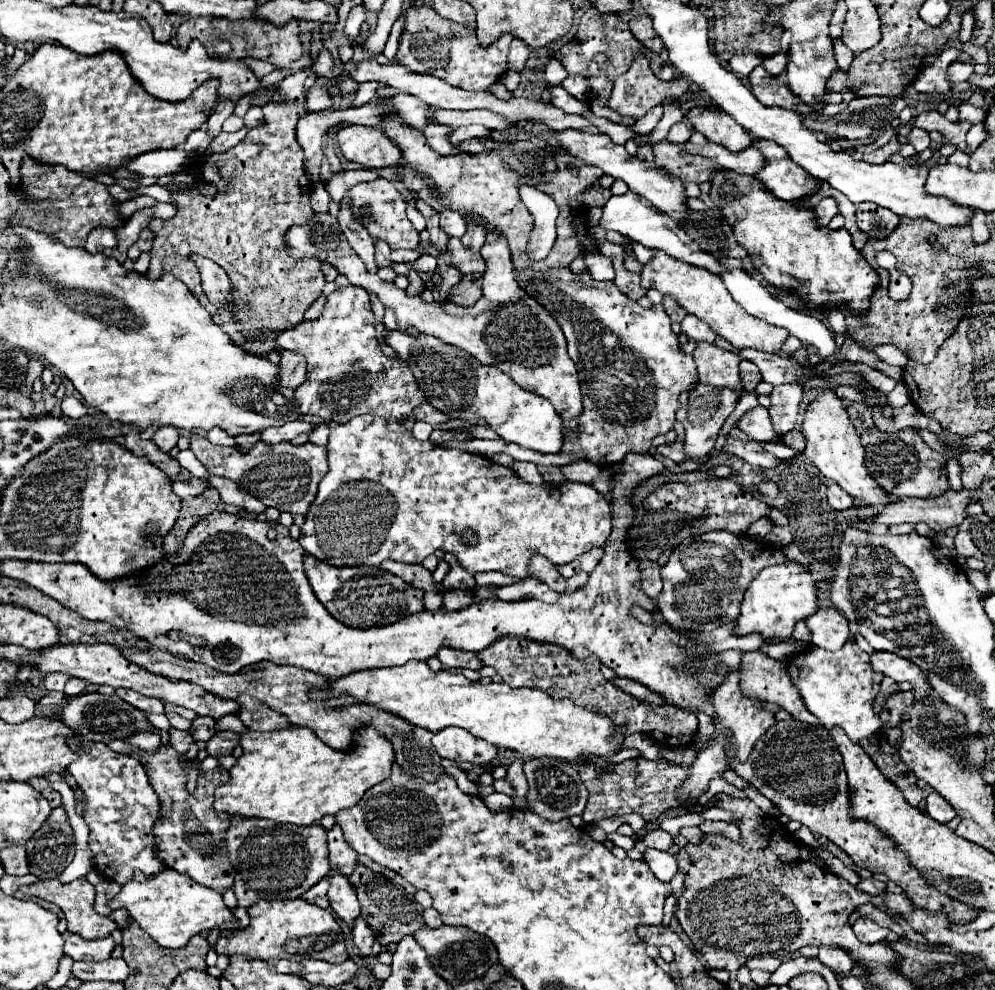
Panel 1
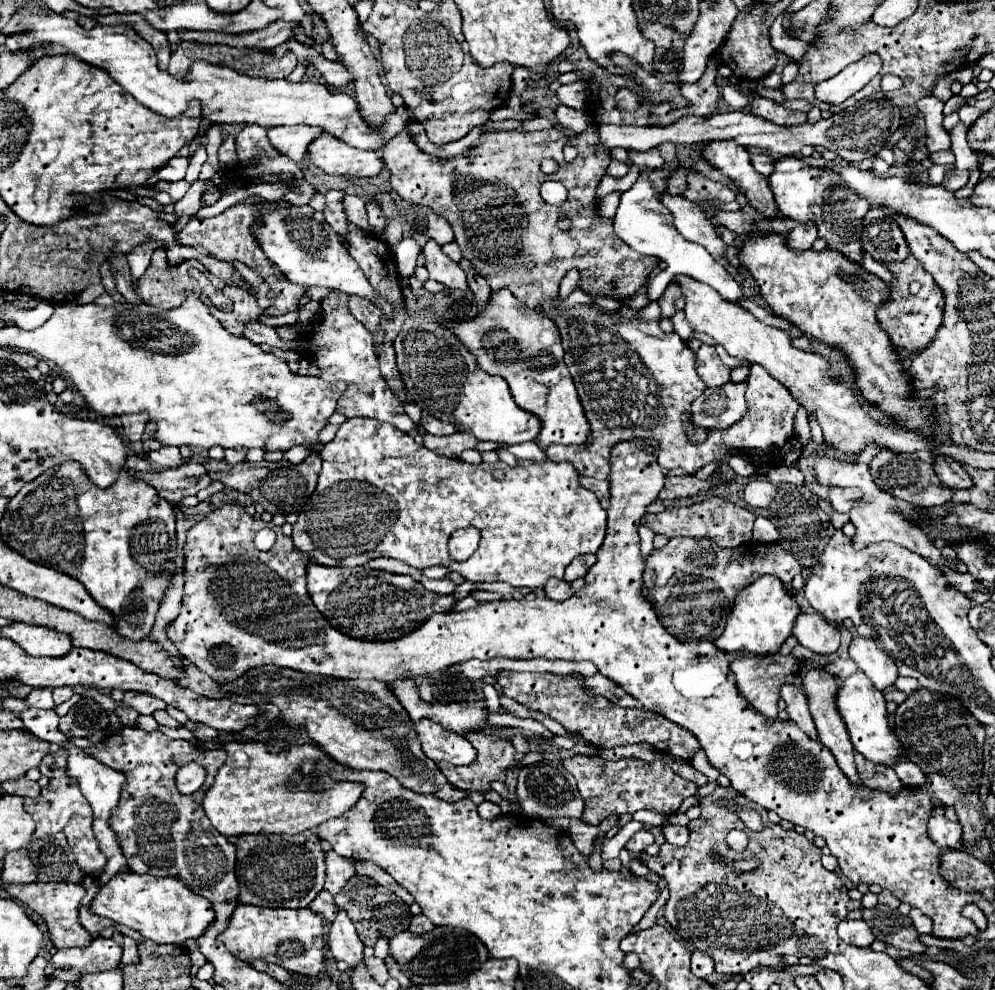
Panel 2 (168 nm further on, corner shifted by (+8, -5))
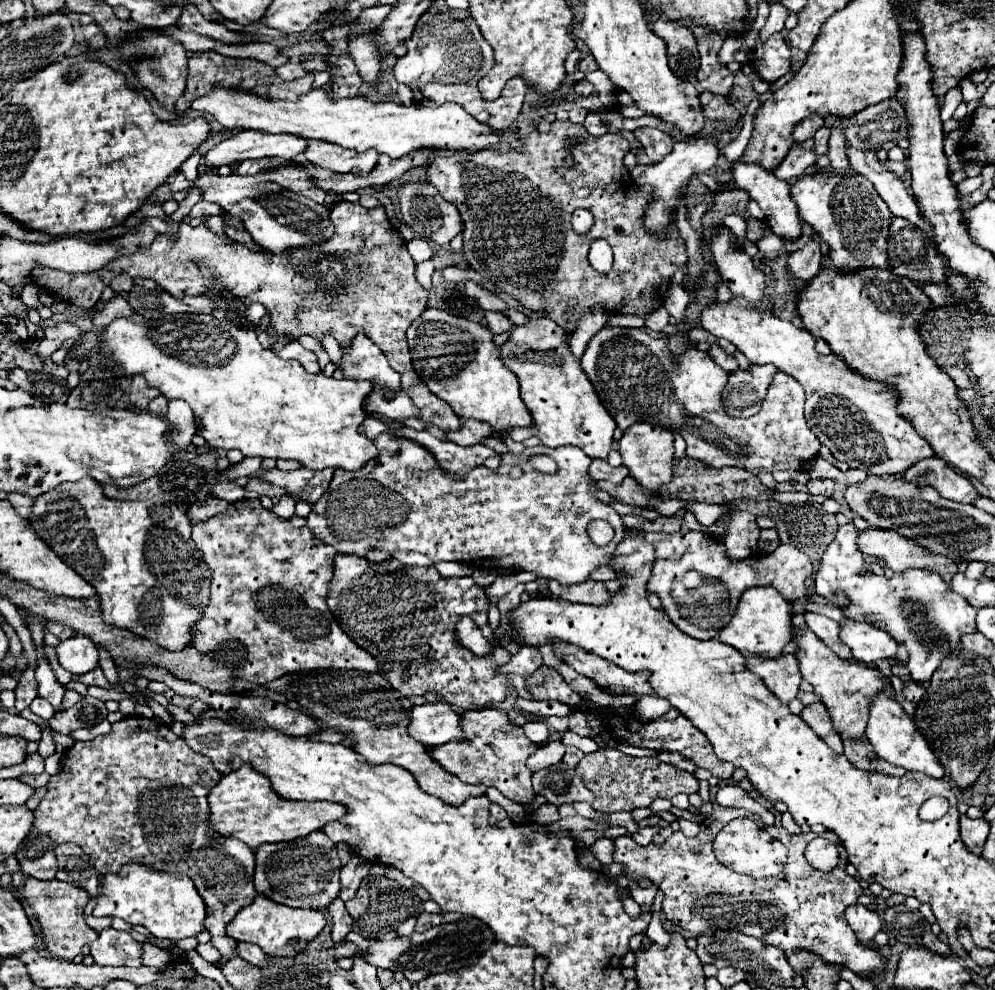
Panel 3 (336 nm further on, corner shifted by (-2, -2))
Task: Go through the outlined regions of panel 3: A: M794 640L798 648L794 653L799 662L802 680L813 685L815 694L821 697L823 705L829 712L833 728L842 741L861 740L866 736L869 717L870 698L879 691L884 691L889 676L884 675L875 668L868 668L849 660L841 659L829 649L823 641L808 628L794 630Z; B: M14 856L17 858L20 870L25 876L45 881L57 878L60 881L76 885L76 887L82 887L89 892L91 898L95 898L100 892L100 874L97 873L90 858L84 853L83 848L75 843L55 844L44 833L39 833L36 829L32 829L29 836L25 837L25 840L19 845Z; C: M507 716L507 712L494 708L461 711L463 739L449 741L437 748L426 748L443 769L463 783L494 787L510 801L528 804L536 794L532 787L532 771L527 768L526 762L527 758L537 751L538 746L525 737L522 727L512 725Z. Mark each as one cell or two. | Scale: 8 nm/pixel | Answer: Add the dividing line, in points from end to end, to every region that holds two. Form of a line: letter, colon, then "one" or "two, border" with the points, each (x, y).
A: one
B: two, border (56, 844), (53, 848), (57, 862), (55, 878)
C: one

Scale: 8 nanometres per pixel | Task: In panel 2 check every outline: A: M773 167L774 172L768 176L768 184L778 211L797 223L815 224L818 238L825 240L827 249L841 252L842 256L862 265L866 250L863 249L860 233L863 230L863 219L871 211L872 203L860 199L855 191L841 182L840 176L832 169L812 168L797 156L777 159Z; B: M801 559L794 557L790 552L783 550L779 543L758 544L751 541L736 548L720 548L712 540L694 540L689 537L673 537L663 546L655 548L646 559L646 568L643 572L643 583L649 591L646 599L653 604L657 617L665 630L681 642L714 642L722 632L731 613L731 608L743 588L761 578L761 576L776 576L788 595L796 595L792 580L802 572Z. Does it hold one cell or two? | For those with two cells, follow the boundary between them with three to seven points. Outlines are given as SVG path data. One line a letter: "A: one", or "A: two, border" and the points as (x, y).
A: one
B: one

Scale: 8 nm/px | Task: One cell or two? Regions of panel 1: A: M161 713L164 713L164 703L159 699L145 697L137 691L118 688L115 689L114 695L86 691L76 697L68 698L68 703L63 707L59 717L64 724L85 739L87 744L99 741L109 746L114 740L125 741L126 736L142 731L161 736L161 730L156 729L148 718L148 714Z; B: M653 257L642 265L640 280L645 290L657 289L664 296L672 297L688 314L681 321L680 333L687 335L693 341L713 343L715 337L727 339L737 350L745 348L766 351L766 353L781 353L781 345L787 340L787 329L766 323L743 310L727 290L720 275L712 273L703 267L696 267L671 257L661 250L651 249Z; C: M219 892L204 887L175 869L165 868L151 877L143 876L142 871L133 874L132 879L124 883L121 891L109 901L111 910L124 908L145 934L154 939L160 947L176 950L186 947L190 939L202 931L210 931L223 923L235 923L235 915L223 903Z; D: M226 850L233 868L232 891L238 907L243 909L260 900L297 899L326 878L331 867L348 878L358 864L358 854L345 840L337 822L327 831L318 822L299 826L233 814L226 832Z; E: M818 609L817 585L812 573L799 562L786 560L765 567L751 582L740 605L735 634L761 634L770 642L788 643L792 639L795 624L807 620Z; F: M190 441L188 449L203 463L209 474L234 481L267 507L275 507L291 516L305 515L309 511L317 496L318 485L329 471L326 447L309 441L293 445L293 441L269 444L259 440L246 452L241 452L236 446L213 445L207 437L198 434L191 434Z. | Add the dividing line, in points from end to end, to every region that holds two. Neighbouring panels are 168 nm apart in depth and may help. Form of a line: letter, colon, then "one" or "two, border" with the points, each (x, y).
A: two, border (114, 694), (131, 705), (147, 714)
B: two, border (688, 314), (694, 314), (704, 320), (717, 335)
C: one
D: two, border (328, 831), (327, 854), (331, 866)
E: one
F: one

